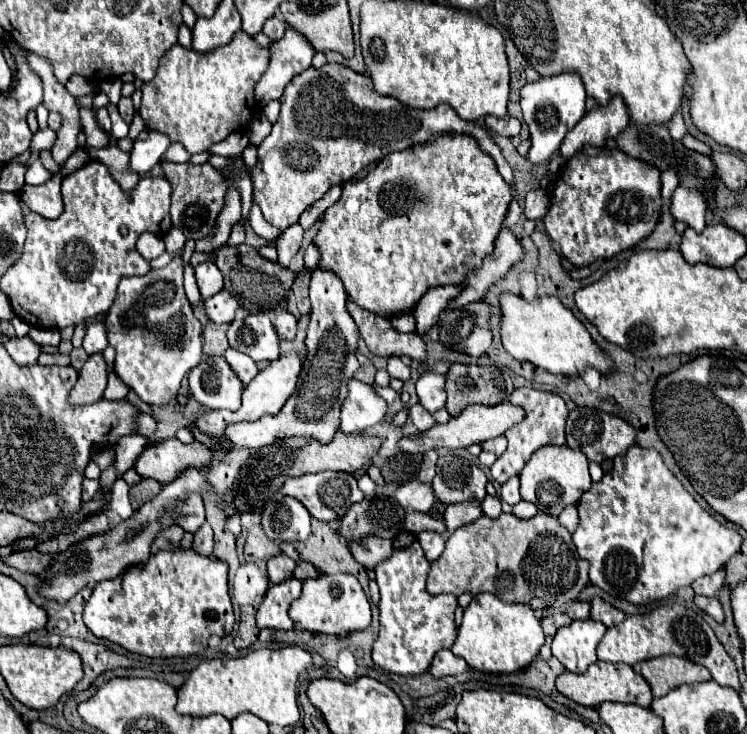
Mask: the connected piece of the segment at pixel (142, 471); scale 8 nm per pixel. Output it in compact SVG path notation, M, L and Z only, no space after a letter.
M172 437L152 447L146 447L136 459L134 469L142 477L150 477L160 481L162 485L168 485L188 467L208 467L210 461L212 451L206 445L198 441L184 445L176 437Z

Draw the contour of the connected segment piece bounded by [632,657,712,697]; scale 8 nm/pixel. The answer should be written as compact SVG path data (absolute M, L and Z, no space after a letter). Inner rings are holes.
M654 657L632 665L632 669L648 681L654 697L664 697L668 691L686 683L712 679L706 667L700 667L682 657Z

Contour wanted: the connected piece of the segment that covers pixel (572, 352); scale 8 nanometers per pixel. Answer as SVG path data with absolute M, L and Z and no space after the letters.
M502 293L500 297L500 339L502 339L502 345L504 349L518 361L530 361L542 369L548 369L550 373L556 373L556 375L580 375L582 369L586 365L592 365L596 367L602 375L604 371L612 371L612 363L608 359L608 355L604 355L604 351L592 341L588 329L584 327L582 321L578 321L574 317L574 313L570 309L566 309L560 299L556 297L536 297L534 301L526 301L524 297L520 295L512 295L512 293Z

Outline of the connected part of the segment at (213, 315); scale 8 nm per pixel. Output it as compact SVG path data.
M222 289L214 297L206 299L204 307L206 307L206 315L210 321L232 323L236 311L240 309L240 303L238 303L238 299L234 299L234 295L230 295L226 289Z

